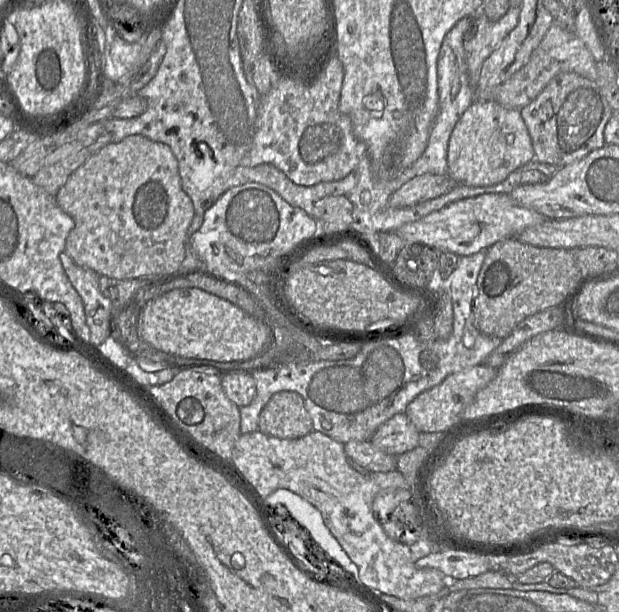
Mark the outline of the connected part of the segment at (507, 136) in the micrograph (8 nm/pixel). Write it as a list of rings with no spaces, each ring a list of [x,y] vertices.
[[[474,101],[457,122],[449,140],[448,174],[457,184],[471,187],[492,186],[503,182],[513,171],[535,159],[527,126],[519,110],[506,108],[495,101]]]

